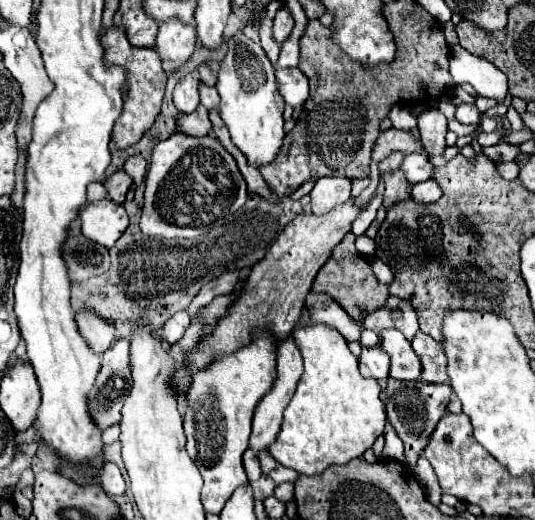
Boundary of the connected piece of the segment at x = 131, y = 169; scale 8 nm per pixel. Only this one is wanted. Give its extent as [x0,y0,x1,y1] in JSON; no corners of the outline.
[123,155,147,185]

